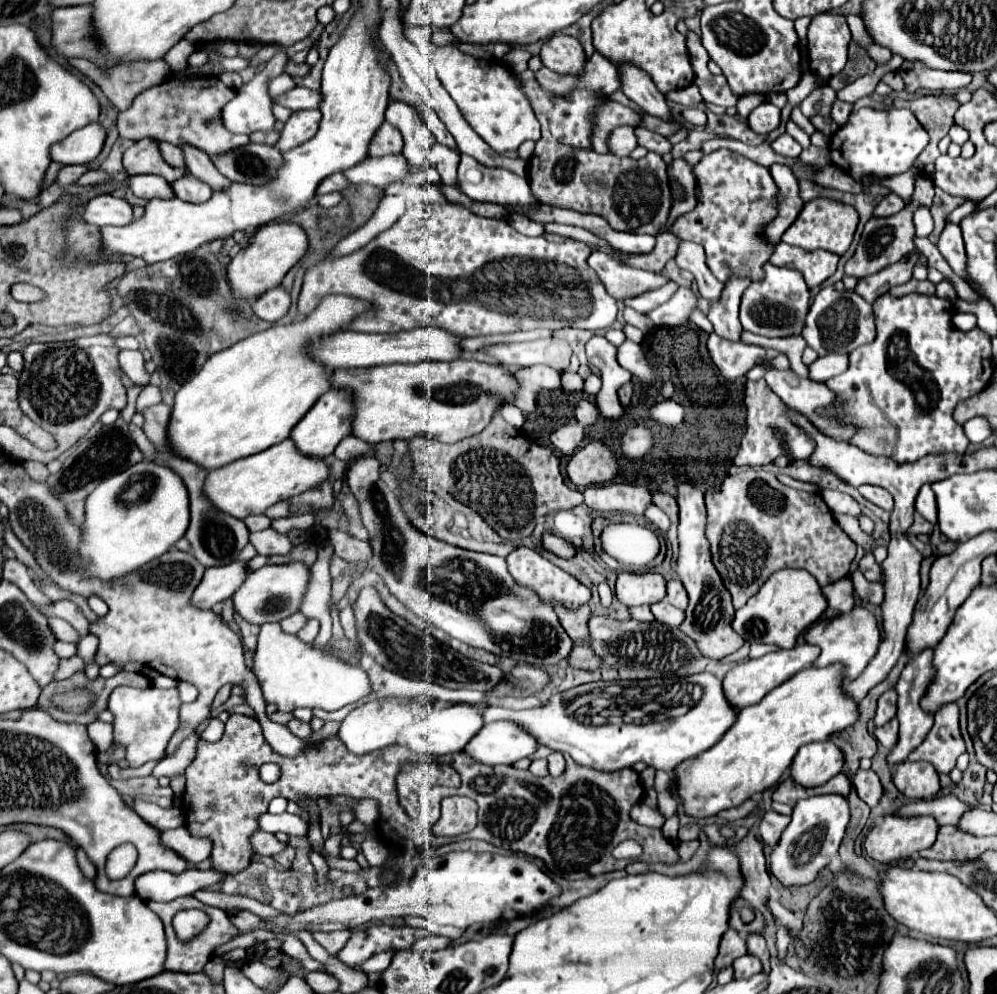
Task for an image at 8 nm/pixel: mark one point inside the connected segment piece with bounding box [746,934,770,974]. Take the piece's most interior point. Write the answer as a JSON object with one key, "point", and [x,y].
{"point":[756,944]}

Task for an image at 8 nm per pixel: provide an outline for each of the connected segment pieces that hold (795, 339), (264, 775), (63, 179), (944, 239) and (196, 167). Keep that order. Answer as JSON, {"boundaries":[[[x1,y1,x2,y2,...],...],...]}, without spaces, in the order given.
{"boundaries":[[[742,332,740,340,744,344,758,344,758,346,782,350,790,358,790,370,802,378,810,378,808,366,802,362,802,350,806,348,806,340,802,338,802,334,792,334,784,338,766,338,766,336,756,336,752,332]],[[266,763,259,769,259,776,265,783,273,783,277,781,280,775,280,767,275,763]],[[64,166,64,168,58,172,54,184,60,186,60,188,66,188,66,186,70,186,70,184,76,184,76,180,78,180,86,170,88,170,86,166]],[[948,222,940,234,940,240,938,240,938,250,940,254,946,258,946,262,950,264,950,268,954,270,956,276,966,278,966,252,964,252,964,242,962,242,962,232,960,232,960,226,954,224,954,222]],[[182,146,182,152,186,156,188,172,192,176,196,176,198,180,206,182,212,190,226,190,226,188,230,188,232,182,218,172,218,168,212,164,212,160,206,154,202,154,202,150,198,150,194,146]]]}

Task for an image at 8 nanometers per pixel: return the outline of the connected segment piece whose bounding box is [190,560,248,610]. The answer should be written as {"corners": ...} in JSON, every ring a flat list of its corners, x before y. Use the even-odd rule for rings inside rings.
{"corners":[[238,560,218,568,206,568,202,582,196,586,190,598,190,604,200,610,210,610,214,604,230,598,246,576,246,564]]}

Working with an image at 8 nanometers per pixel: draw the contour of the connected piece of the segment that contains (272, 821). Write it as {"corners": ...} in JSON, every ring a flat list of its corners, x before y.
{"corners":[[262,814,258,818,258,824,260,824,260,830,266,830,266,832,286,832,290,836,306,836,308,832,308,822,296,814]]}

